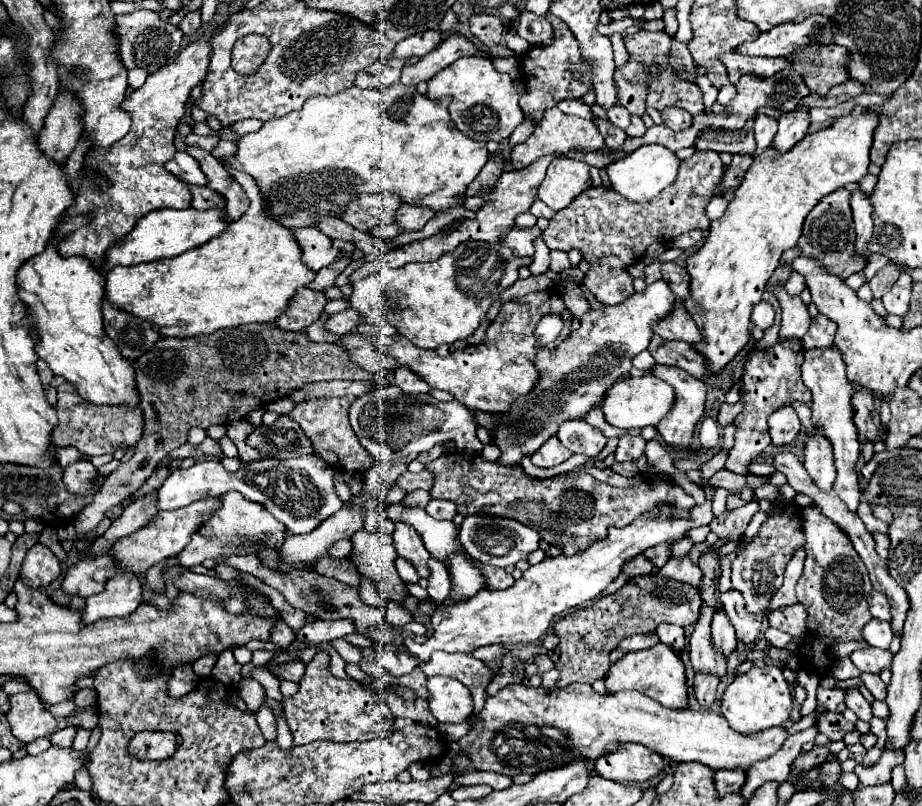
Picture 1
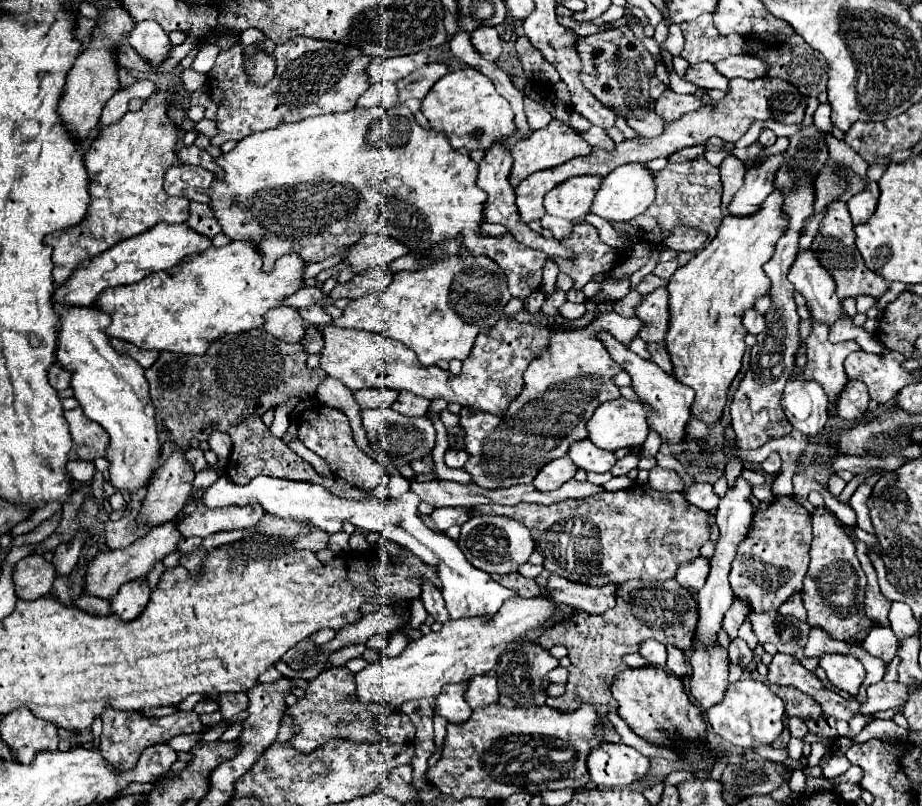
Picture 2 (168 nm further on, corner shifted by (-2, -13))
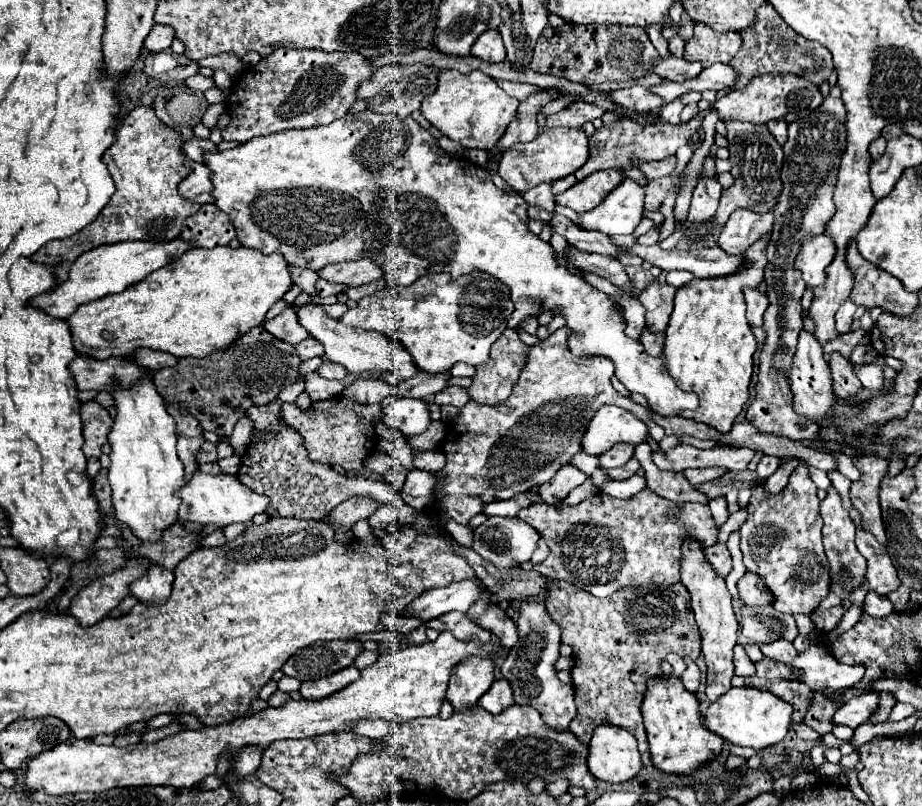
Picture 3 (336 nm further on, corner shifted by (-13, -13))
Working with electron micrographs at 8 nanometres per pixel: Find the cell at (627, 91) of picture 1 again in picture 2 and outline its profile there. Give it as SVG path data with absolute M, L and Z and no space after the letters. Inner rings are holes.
M628 27L580 37L578 55L582 57L582 85L600 103L616 109L622 117L628 117L634 107L642 107L648 103L650 77L654 75L656 63L650 51L642 45L640 39L636 39L636 35Z

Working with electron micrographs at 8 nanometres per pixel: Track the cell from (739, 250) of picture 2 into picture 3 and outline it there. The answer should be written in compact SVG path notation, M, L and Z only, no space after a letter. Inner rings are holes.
M769 233L755 241L745 253L745 263L731 275L693 279L677 289L671 321L665 331L665 367L681 389L699 395L699 407L685 417L707 423L717 431L729 431L749 397L753 353L757 349L751 325L745 321L743 291L757 289L767 265L765 249Z

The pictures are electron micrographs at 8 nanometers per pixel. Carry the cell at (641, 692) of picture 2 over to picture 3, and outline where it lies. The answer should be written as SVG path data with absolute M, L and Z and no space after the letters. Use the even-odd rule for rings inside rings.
M653 677L647 681L645 699L641 705L647 741L651 759L657 769L667 773L693 773L701 763L719 755L723 741L717 733L711 733L703 725L703 717L699 713L699 701L693 693L689 693L681 679L671 677Z

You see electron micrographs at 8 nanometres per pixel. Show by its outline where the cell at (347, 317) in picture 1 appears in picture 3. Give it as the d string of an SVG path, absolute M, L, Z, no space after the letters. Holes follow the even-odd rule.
M307 337L305 341L301 341L297 345L297 353L305 361L305 359L311 359L311 357L319 357L323 353L323 349L321 349L321 343L315 337Z

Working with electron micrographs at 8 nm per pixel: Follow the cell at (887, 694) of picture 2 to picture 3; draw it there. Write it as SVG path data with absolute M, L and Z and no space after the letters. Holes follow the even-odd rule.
M865 693L865 695L853 697L843 707L837 709L837 713L833 715L833 723L849 725L855 729L861 723L869 721L871 715L877 711L877 707L879 707L879 695L877 693Z

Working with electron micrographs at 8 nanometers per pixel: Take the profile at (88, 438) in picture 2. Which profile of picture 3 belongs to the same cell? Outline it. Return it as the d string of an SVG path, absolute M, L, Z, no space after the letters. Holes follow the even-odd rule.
M87 401L81 405L81 419L83 419L83 437L85 437L83 453L87 459L99 457L101 447L107 443L111 415L99 403Z

